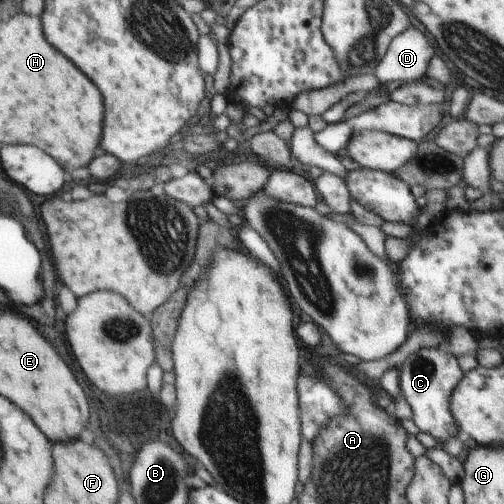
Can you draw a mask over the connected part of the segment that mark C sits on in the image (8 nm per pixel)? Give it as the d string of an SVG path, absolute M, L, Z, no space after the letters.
M422 347L409 354L399 370L400 395L406 399L412 409L412 420L423 433L446 443L450 437L459 435L458 422L450 412L450 396L462 380L464 373L460 364L450 352L439 347Z

